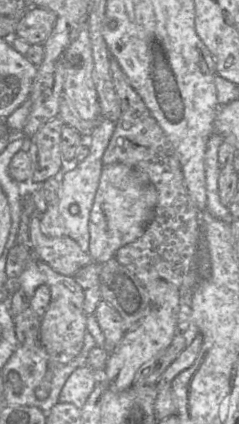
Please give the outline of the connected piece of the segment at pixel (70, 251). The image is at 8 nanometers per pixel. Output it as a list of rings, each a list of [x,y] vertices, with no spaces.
[[[30,217],[28,228],[28,245],[33,254],[55,272],[74,276],[78,270],[93,262],[89,253],[84,252],[70,237],[44,235],[40,230],[39,217]]]

